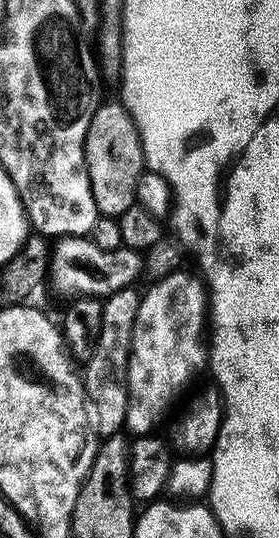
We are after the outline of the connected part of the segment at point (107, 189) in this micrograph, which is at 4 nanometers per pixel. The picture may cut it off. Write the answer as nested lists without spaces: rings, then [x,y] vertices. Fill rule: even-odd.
[[[99,103],[96,114],[88,126],[84,142],[84,158],[88,170],[88,182],[92,186],[92,202],[96,202],[99,216],[122,216],[136,203],[136,181],[144,171],[142,143],[134,119],[126,111],[125,104]]]

